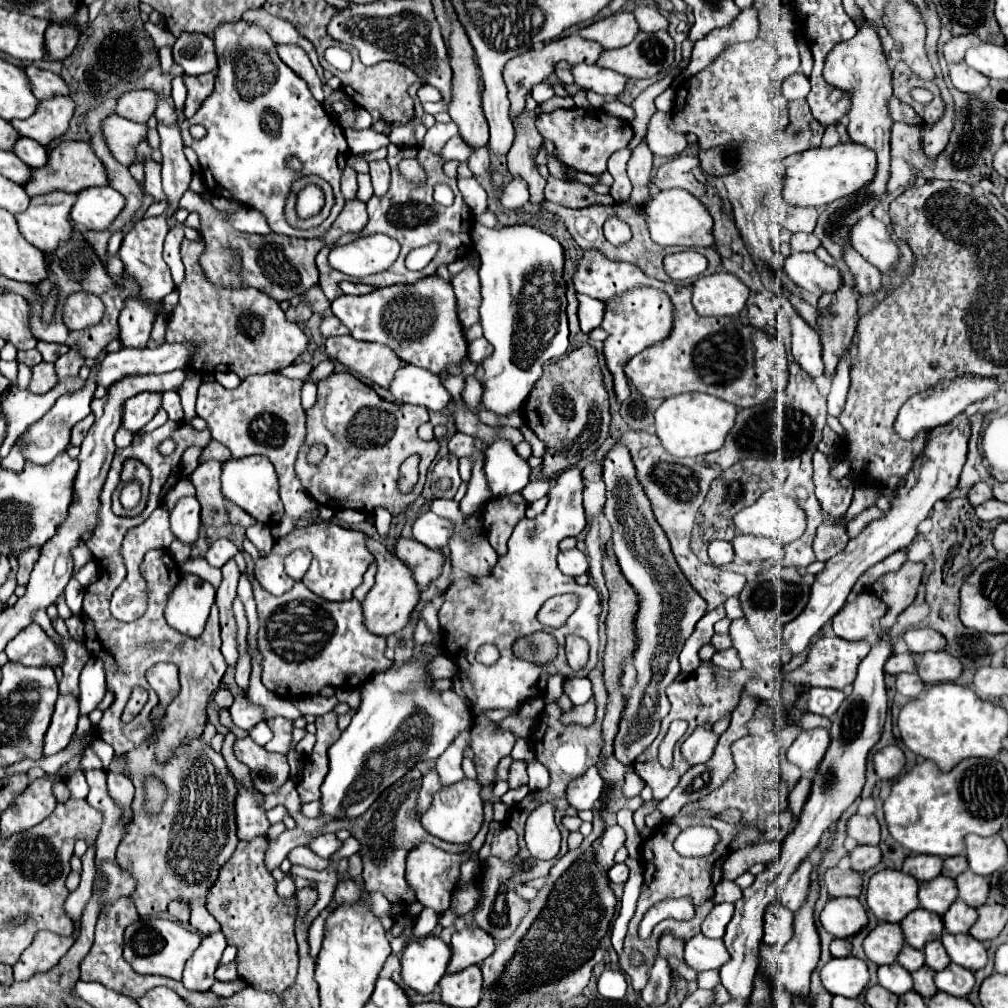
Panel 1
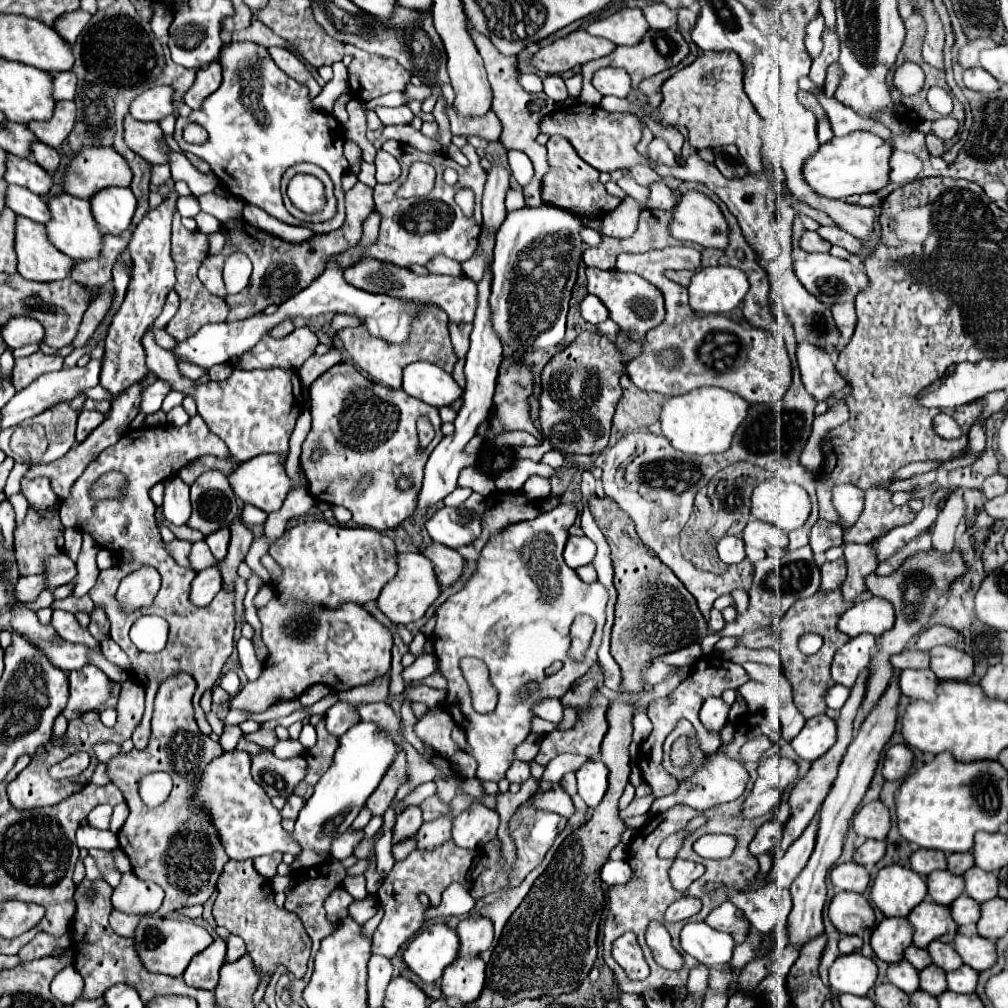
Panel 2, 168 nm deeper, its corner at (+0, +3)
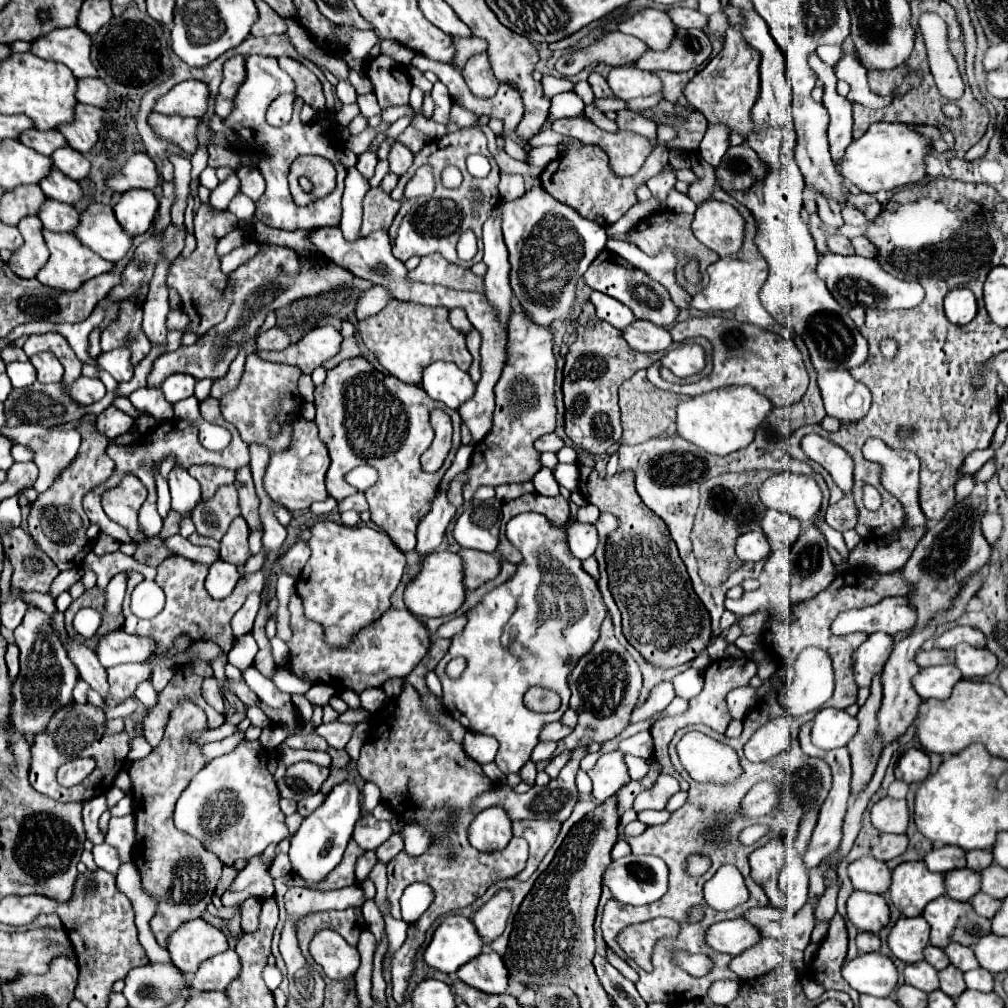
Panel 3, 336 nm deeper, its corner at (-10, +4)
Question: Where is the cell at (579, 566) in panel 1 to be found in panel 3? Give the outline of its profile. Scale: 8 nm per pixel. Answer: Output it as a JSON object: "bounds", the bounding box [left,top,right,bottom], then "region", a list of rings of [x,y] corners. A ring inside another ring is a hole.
{"bounds":[567,520,597,560],"region":[[[579,520],[567,522],[567,544],[573,556],[585,560],[595,554],[597,548],[597,530],[593,524],[585,524]]]}

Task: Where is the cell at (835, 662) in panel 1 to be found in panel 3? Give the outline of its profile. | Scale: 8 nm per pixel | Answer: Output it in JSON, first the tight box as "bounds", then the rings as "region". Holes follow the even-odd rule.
{"bounds":[853,632,893,686],"region":[[[875,632],[863,642],[853,656],[853,672],[859,686],[869,686],[871,680],[883,672],[885,662],[893,652],[893,638],[885,632]]]}

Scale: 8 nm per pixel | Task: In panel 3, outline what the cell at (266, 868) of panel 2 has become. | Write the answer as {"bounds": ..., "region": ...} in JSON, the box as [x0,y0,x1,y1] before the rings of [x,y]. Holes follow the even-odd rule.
{"bounds":[223,858,273,906],"region":[[[251,858],[247,866],[237,874],[235,882],[223,892],[223,906],[235,906],[245,902],[249,896],[269,898],[273,896],[273,878],[269,876],[269,862],[261,862],[261,858]]]}

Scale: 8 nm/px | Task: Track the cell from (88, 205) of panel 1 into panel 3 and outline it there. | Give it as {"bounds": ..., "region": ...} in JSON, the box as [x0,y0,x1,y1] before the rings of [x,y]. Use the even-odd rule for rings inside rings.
{"bounds":[113,190,157,236],"region":[[[127,190],[113,210],[129,236],[145,234],[157,214],[157,198],[151,190]]]}

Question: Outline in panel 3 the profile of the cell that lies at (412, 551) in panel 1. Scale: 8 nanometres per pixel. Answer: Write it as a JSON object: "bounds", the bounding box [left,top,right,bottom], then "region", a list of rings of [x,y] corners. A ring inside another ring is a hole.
{"bounds":[459,550,501,590],"region":[[[459,550],[463,556],[463,572],[467,590],[477,590],[485,582],[493,580],[501,570],[501,560],[495,554],[479,552],[479,550]]]}

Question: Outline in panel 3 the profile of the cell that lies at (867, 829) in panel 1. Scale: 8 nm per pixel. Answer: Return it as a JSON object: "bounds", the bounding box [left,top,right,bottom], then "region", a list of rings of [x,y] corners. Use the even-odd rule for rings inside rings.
{"bounds":[871,796,909,834],"region":[[[889,796],[881,798],[871,808],[871,822],[879,832],[903,834],[909,824],[907,800],[895,800]]]}

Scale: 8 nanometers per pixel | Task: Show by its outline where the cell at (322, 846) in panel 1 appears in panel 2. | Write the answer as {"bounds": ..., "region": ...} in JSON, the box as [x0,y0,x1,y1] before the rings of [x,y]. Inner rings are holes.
{"bounds":[331,829,363,859],"region":[[[347,829],[341,837],[337,837],[337,841],[333,841],[331,845],[331,857],[335,859],[345,859],[353,853],[355,845],[363,839],[363,833],[361,831],[353,831],[353,829]]]}

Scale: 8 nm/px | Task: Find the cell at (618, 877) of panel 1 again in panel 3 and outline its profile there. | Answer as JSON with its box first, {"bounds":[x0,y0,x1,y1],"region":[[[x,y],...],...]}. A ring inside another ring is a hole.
{"bounds":[603,854,667,904],"region":[[[629,854],[607,868],[603,884],[623,904],[651,904],[667,892],[667,864],[657,856]]]}

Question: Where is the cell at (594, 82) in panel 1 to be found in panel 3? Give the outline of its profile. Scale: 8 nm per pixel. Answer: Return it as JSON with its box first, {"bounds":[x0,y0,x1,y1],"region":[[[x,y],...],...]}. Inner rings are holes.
{"bounds":[607,66,663,100],"region":[[[619,66],[609,72],[607,78],[613,94],[621,100],[631,100],[631,98],[647,98],[653,94],[663,92],[663,84],[657,78],[657,74],[639,70],[637,66]]]}

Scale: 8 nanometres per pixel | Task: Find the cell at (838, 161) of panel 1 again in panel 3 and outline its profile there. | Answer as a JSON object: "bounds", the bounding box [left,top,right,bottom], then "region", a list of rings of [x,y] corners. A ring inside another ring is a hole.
{"bounds":[841,122,931,194],"region":[[[875,122],[869,126],[869,130],[859,138],[853,140],[841,160],[841,174],[845,176],[845,180],[853,182],[859,190],[875,194],[879,190],[893,190],[893,188],[901,188],[907,184],[915,184],[927,178],[927,168],[925,168],[925,156],[931,152],[931,140],[915,130],[911,130],[907,124],[903,122]]]}

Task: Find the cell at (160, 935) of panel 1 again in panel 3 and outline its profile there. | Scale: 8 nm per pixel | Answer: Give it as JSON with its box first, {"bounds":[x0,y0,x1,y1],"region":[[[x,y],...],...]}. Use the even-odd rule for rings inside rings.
{"bounds":[167,918,227,976],"region":[[[195,918],[191,922],[185,922],[177,932],[169,936],[167,950],[173,964],[181,972],[191,976],[197,972],[201,962],[225,952],[227,948],[227,938],[221,930],[217,930],[203,918]]]}

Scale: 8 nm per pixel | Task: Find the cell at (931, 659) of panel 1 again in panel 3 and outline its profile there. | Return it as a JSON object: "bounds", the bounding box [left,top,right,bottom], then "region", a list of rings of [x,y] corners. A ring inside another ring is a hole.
{"bounds":[955,644,997,678],"region":[[[959,644],[955,648],[957,654],[957,668],[961,670],[963,678],[983,678],[997,668],[997,658],[987,648],[973,648],[969,644]]]}

